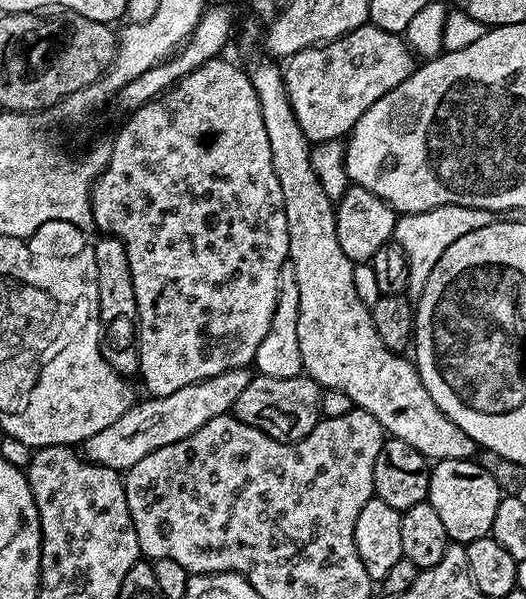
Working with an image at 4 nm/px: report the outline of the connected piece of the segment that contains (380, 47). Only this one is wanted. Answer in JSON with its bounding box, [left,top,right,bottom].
[282,22,414,144]

